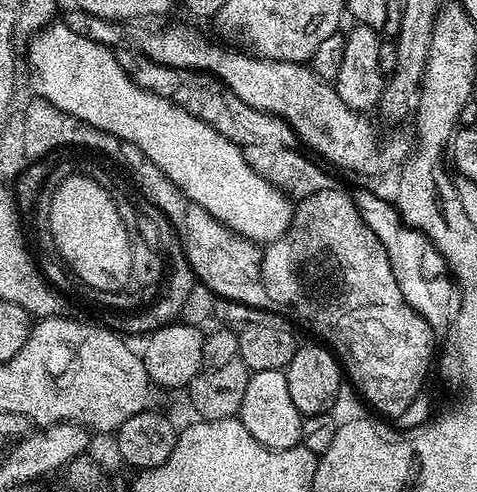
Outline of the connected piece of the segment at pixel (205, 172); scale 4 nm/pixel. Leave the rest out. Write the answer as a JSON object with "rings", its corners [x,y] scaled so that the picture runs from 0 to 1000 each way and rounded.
{"rings":[[[122,47],[99,49],[59,81],[63,100],[55,106],[55,130],[63,136],[63,171],[71,177],[67,187],[73,197],[96,203],[117,224],[153,242],[166,242],[201,264],[222,266],[256,293],[291,301],[396,402],[400,415],[444,435],[444,443],[453,443],[495,478],[556,500],[572,488],[585,488],[608,465],[618,427],[610,400],[591,382],[537,352],[514,327],[505,299],[470,280],[470,272],[444,264],[436,248],[394,232],[394,224],[367,211],[358,197],[319,189],[289,173],[254,138],[237,96],[229,98],[138,49]]]}

